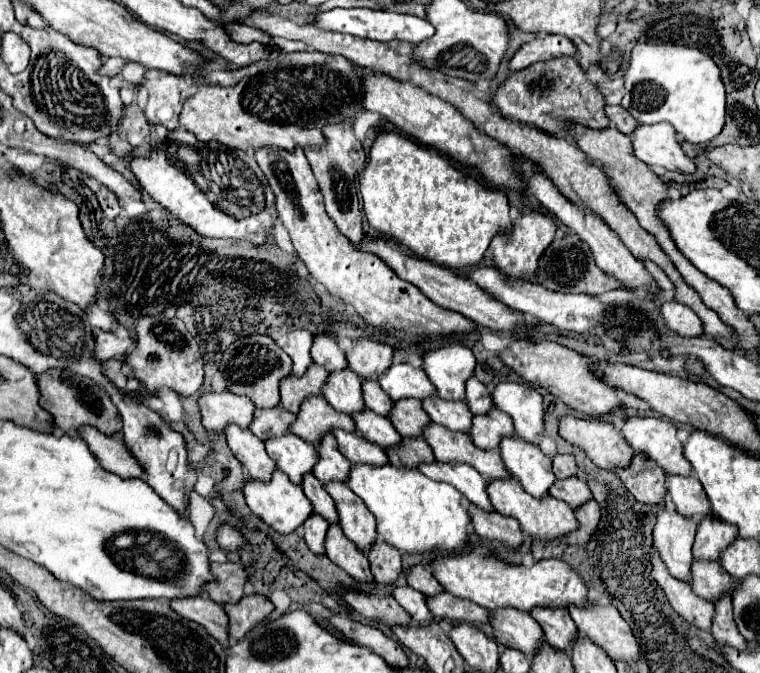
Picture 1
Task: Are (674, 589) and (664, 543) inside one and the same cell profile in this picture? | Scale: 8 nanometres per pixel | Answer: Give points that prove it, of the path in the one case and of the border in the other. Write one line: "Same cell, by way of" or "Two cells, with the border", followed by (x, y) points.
Two cells, with the border (654, 550), (658, 551), (659, 557), (663, 560), (668, 572), (674, 578), (690, 584)

